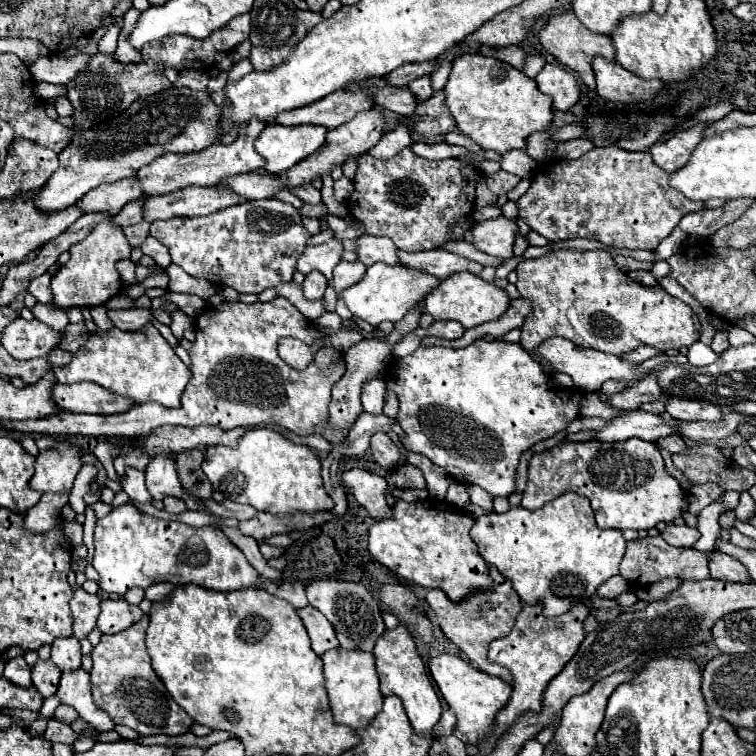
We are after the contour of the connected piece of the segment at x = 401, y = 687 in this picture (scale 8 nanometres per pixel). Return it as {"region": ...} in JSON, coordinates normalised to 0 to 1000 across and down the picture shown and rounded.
{"region":[[[526,827],[519,835],[511,832],[508,840],[497,848],[497,856],[492,864],[497,869],[497,888],[503,896],[505,919],[526,919],[532,925],[548,970],[553,970],[553,972],[571,970],[574,959],[582,951],[585,933],[582,933],[582,925],[574,914],[574,906],[563,890],[563,882],[561,882],[553,861],[550,861],[550,853],[548,853],[545,843],[540,840],[537,829]]]}

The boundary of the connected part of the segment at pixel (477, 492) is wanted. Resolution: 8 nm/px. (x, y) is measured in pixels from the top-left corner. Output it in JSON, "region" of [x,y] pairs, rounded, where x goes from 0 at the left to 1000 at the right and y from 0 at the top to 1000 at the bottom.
{"region":[[[620,642],[618,649],[624,665],[643,673],[646,677],[652,676],[652,657],[646,651],[631,642]]]}

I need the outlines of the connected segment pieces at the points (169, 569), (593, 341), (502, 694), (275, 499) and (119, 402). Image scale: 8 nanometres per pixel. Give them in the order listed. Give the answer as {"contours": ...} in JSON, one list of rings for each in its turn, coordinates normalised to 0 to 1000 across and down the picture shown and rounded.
{"contours":[[[[167,665],[151,671],[140,684],[130,687],[124,700],[124,753],[132,761],[130,776],[146,787],[164,787],[175,776],[196,779],[204,771],[257,771],[280,782],[310,782],[339,771],[339,753],[325,742],[323,731],[288,697],[257,700],[246,692],[217,689],[185,679],[180,668]]],[[[738,329],[712,341],[690,343],[683,361],[688,393],[704,401],[704,411],[688,433],[688,456],[725,496],[733,493],[730,483],[714,475],[706,462],[728,446],[746,446],[767,459],[807,470],[825,470],[844,456],[860,456],[878,467],[884,462],[913,459],[926,446],[913,403],[884,390],[873,377],[852,380],[836,372],[802,332]]],[[[585,864],[585,866],[571,869],[566,882],[569,882],[569,890],[571,890],[587,927],[593,930],[593,935],[603,946],[601,972],[614,983],[630,985],[632,978],[643,967],[648,967],[656,943],[672,930],[677,909],[664,898],[656,898],[646,890],[638,890],[638,888],[627,885],[622,877],[616,877],[606,866],[595,866],[595,864]]],[[[354,565],[325,570],[310,594],[302,594],[299,589],[275,591],[270,599],[267,623],[280,636],[280,644],[299,660],[333,668],[341,676],[389,681],[394,676],[434,676],[442,668],[429,649],[418,599],[405,589],[386,586]]],[[[74,507],[69,512],[69,530],[79,536],[79,541],[85,544],[130,546],[130,549],[161,546],[177,536],[169,525],[151,522],[127,507],[95,507],[95,509]]]]}

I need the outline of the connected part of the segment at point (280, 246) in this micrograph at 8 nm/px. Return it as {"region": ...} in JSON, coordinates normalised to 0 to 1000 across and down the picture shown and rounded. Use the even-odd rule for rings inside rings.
{"region":[[[370,263],[325,266],[272,287],[209,290],[198,300],[198,311],[222,327],[228,348],[249,364],[307,380],[315,388],[347,388],[373,372],[386,372],[392,345],[410,316],[397,279]]]}

